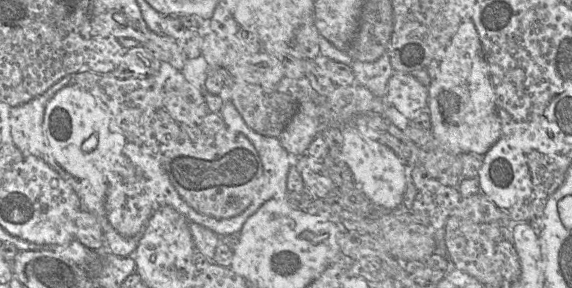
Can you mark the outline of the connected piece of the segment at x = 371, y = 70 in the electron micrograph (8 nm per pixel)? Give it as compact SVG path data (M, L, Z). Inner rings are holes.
M388 52L374 62L354 60L351 67L357 84L367 88L376 97L385 98L388 81L394 73Z

